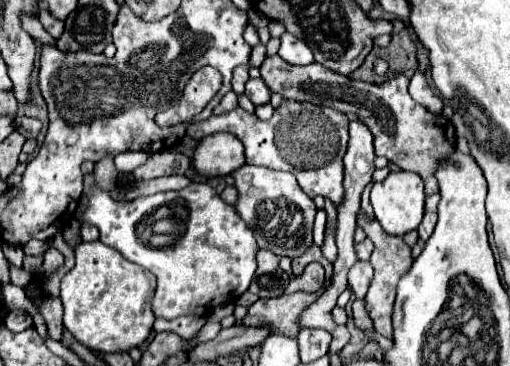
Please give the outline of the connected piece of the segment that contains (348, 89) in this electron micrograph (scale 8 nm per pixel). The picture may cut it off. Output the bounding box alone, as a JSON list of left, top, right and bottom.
[261,55,455,193]

